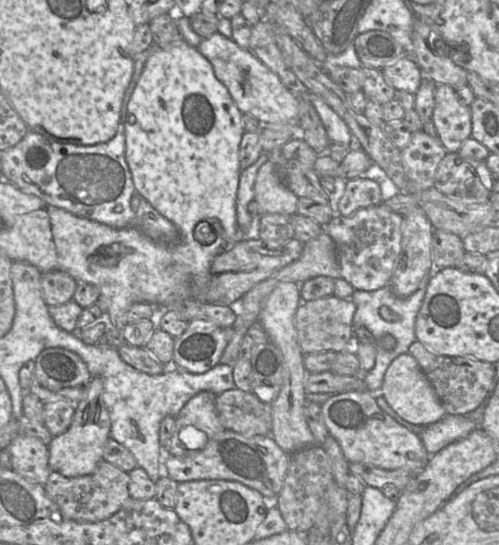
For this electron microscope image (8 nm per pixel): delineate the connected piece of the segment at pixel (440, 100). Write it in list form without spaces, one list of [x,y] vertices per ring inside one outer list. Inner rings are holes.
[[[449,85],[436,86],[431,120],[447,153],[457,152],[463,141],[471,137],[470,108],[458,101],[455,89]]]

